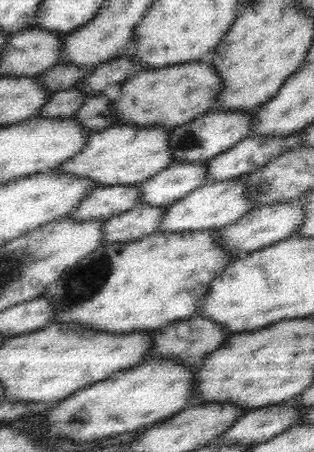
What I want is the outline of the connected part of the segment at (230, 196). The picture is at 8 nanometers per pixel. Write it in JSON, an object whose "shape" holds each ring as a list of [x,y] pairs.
{"shape":[[[241,178],[225,181],[211,181],[195,191],[191,191],[175,201],[173,206],[167,206],[165,218],[162,220],[158,233],[205,232],[217,230],[235,224],[241,217],[252,213],[254,205],[245,196],[245,186]]]}

